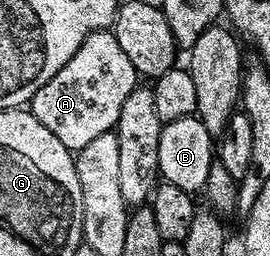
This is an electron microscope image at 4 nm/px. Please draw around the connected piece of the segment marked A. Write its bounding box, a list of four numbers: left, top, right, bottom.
[28,30,138,153]

